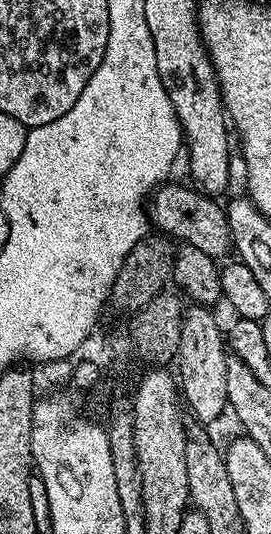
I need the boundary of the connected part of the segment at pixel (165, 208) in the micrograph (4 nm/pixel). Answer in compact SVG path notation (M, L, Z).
M165 183L155 190L150 197L150 221L153 226L156 225L161 234L167 235L169 238L179 240L190 247L198 247L198 251L206 251L206 255L210 255L213 259L220 259L224 252L232 249L232 236L230 235L230 227L228 220L224 215L225 206L219 205L219 200L213 199L211 196L205 195L195 187L184 185L172 185L173 183Z

